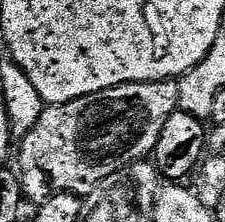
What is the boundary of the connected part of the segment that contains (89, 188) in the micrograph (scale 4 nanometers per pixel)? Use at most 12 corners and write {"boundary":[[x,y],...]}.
{"boundary":[[176,80],[46,107],[19,180],[96,194],[152,154]]}

